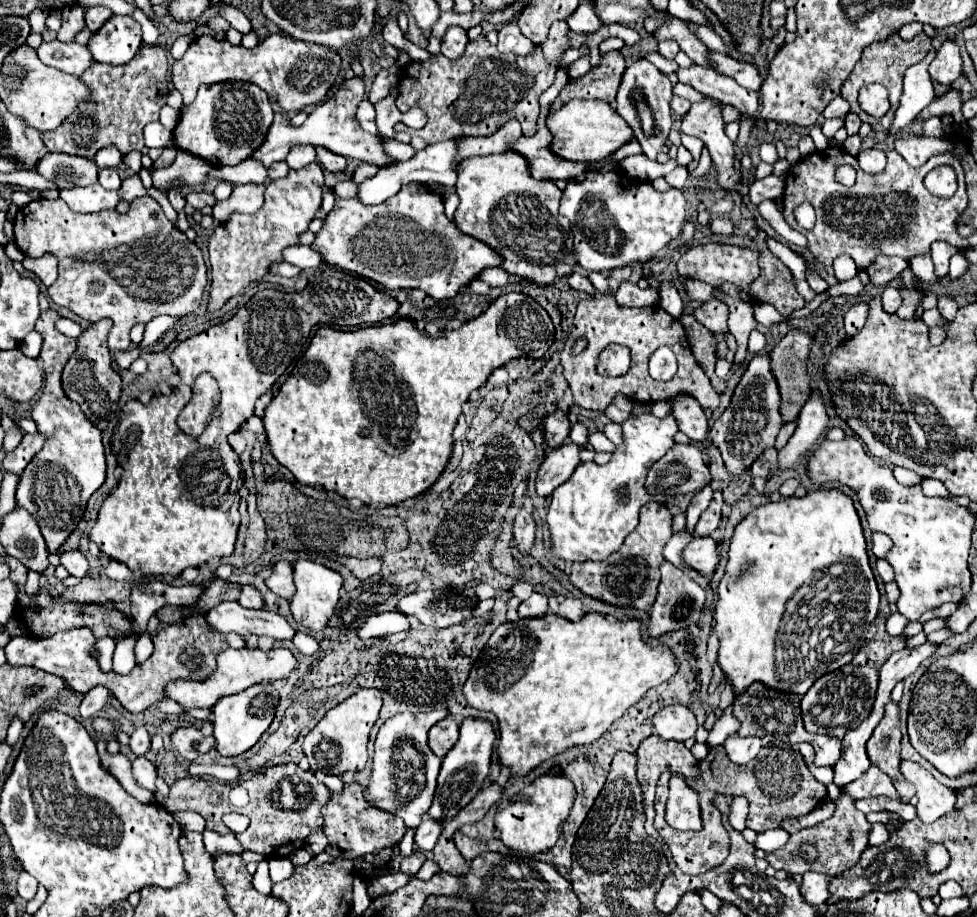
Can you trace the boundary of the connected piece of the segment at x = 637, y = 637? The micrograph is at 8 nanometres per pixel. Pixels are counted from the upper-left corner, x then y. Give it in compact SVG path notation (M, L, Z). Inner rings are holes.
M547 612L545 616L541 618L525 618L525 620L519 620L519 622L505 622L501 624L489 638L489 642L485 644L481 656L475 660L473 668L471 668L471 674L463 686L463 694L467 698L467 702L473 706L473 708L481 708L481 710L489 710L489 712L495 712L497 714L497 720L499 720L499 732L501 732L501 742L497 746L497 754L499 754L499 760L503 766L511 766L513 774L517 776L525 776L531 768L535 768L537 764L541 764L543 760L547 758L553 758L555 754L567 750L569 746L575 746L575 744L591 744L593 740L597 740L615 720L619 720L629 706L637 704L641 700L641 696L653 688L653 686L659 686L661 682L669 680L671 676L675 676L675 672L679 670L679 664L673 656L673 652L665 646L665 644L657 644L657 646L651 646L647 640L641 638L641 620L613 620L609 622L607 616L603 614L597 614L597 612L587 612L581 620L577 622L571 622L559 614L551 614Z

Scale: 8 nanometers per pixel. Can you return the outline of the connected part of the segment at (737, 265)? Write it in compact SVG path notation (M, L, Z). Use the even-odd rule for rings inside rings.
M699 244L689 248L681 260L677 262L677 270L685 278L695 278L703 280L711 286L721 286L723 282L733 282L739 286L743 292L747 292L747 286L759 276L759 264L757 264L759 252L757 250L747 250L739 246L725 246L725 244Z

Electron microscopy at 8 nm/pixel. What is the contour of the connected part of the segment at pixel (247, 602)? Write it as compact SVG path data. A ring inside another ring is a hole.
M243 586L243 592L237 598L237 602L241 602L245 608L249 609L265 608L265 602L263 602L261 592L257 588L253 588L253 586Z

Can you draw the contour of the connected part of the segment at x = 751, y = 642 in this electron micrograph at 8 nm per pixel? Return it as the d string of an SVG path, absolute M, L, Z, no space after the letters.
M819 488L807 492L803 498L791 496L763 504L735 528L727 556L725 580L719 582L719 598L715 602L715 634L721 642L719 666L723 668L725 676L731 678L735 692L745 690L749 684L759 680L775 690L805 694L819 676L851 662L857 646L849 648L845 656L829 660L821 648L805 652L807 642L799 626L797 632L779 630L785 604L797 592L797 588L809 584L815 570L829 568L831 564L847 558L855 558L857 566L867 578L867 608L879 608L879 590L869 566L861 520L853 500L847 494L837 488Z

